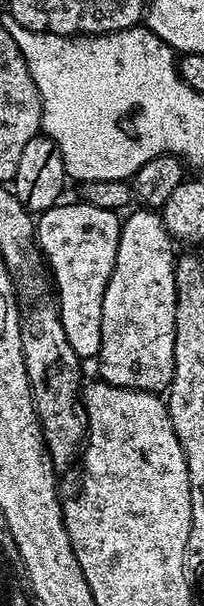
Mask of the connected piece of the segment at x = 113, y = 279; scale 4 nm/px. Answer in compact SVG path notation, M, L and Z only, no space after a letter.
M136 209L120 224L114 269L102 297L102 345L98 356L99 378L115 387L134 387L137 391L160 393L172 381L174 373L174 281L173 238L168 234L161 216L152 209Z

